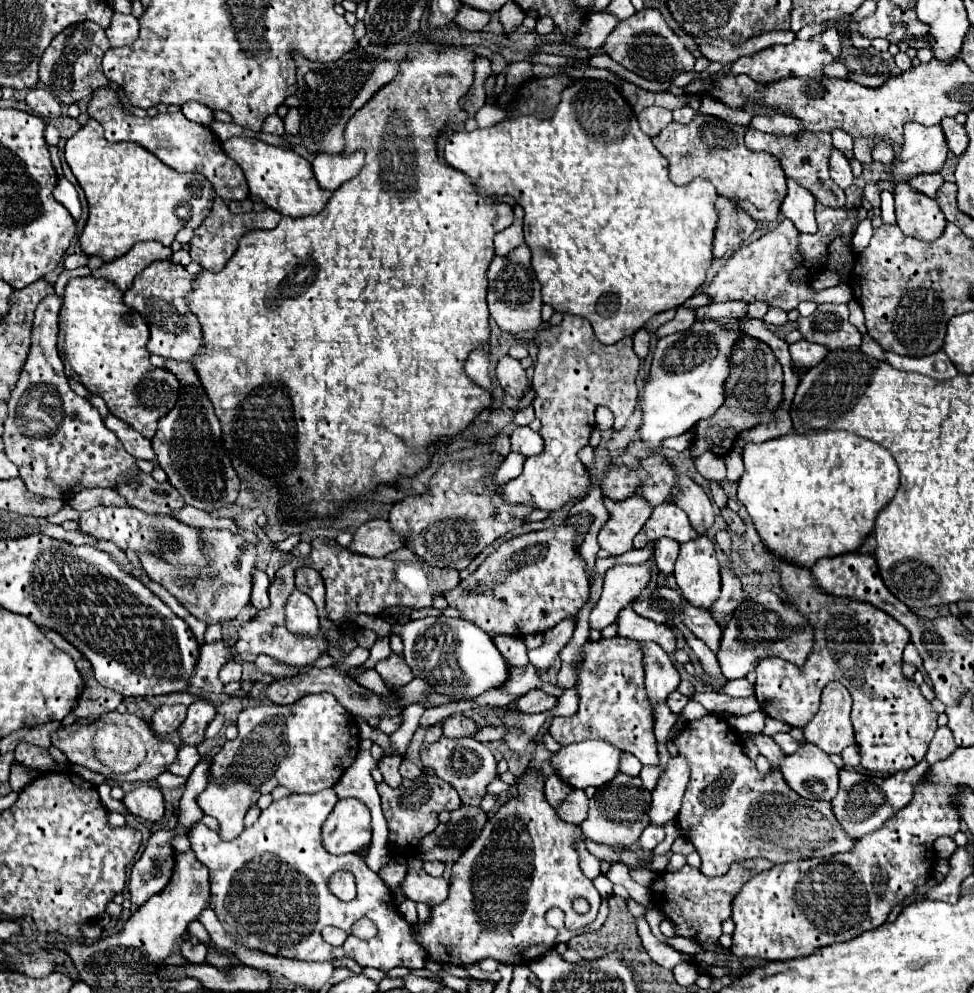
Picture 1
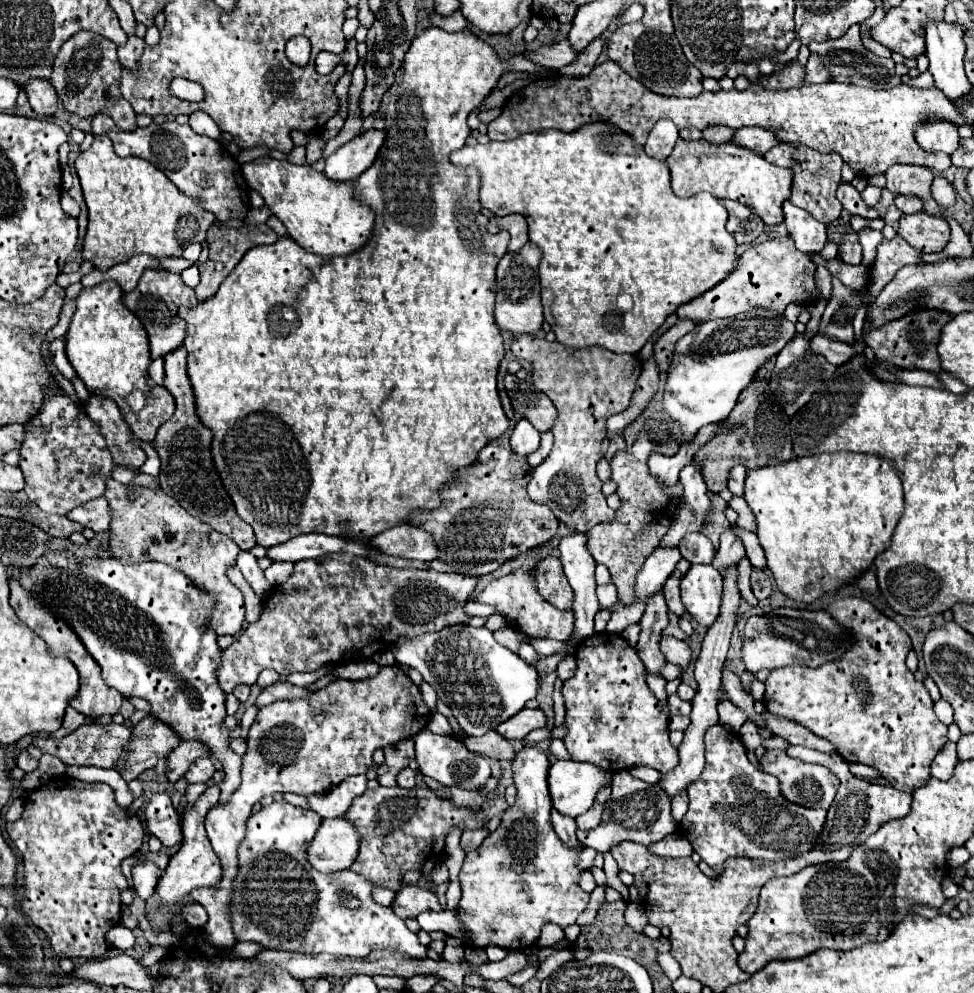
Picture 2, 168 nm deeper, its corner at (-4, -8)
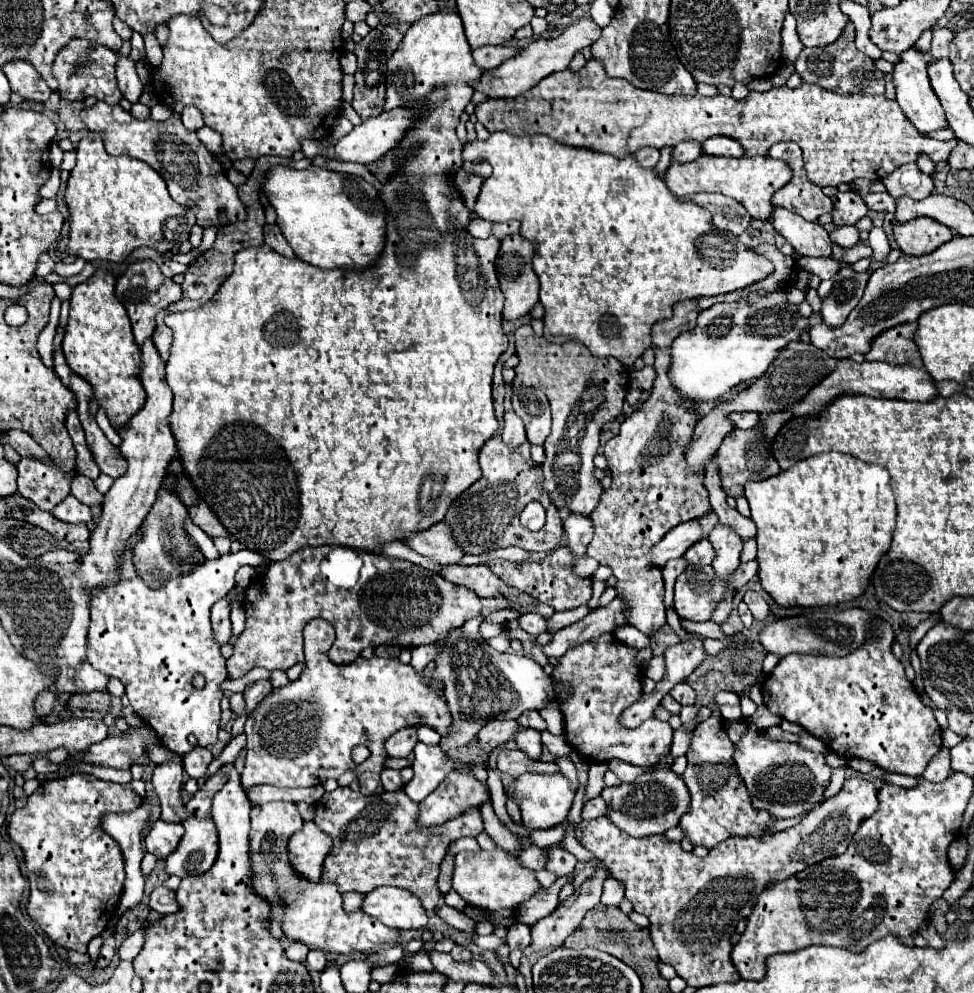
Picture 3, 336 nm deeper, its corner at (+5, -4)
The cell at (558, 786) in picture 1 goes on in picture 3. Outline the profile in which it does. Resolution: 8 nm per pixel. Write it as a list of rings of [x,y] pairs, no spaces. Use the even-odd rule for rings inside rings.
[[[556,844],[550,846],[550,852],[548,852],[548,862],[546,862],[546,870],[554,872],[556,878],[562,878],[566,874],[570,874],[574,870],[574,866],[578,864],[576,856],[572,856],[570,852],[558,848]]]

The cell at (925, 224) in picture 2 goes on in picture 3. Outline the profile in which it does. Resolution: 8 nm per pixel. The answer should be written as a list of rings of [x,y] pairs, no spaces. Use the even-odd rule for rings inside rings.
[[[918,218],[904,224],[896,224],[894,238],[904,254],[922,256],[922,254],[934,252],[942,244],[950,242],[954,236],[950,228],[946,228],[944,224],[938,224],[936,220]]]

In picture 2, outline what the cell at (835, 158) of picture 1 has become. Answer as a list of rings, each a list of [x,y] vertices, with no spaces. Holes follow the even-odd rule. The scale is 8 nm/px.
[[[841,182],[839,188],[837,188],[837,198],[839,198],[839,202],[843,204],[843,208],[847,208],[851,214],[857,214],[857,216],[863,216],[863,218],[869,218],[869,220],[879,218],[877,210],[875,210],[875,208],[871,210],[871,208],[863,202],[861,194],[853,188],[853,184]]]

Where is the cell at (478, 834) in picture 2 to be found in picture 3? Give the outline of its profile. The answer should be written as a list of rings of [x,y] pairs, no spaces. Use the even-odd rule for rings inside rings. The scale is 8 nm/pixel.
[[[460,838],[460,840],[456,840],[456,842],[450,846],[450,852],[454,852],[454,854],[458,854],[458,852],[462,852],[462,850],[472,850],[472,852],[476,852],[476,850],[480,850],[480,846],[478,846],[478,842],[476,842],[474,838]]]

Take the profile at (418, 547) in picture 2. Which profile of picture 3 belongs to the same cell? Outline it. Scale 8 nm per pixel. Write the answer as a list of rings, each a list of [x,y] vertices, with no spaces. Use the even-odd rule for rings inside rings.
[[[434,524],[432,528],[424,532],[412,534],[406,544],[416,550],[422,556],[428,556],[442,565],[458,564],[464,552],[457,545],[454,536],[450,534],[450,528],[446,524]]]

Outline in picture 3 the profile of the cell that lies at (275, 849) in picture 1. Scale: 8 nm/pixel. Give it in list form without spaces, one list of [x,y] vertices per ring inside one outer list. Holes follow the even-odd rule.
[[[268,802],[252,808],[252,830],[250,830],[250,858],[252,858],[252,880],[256,892],[266,900],[282,898],[286,902],[282,930],[286,938],[300,940],[310,948],[322,952],[336,952],[348,956],[360,956],[374,946],[392,944],[398,938],[398,930],[380,924],[376,918],[366,916],[362,910],[346,914],[342,910],[342,894],[330,882],[308,882],[294,874],[288,862],[288,838],[302,828],[304,820],[294,802]]]

